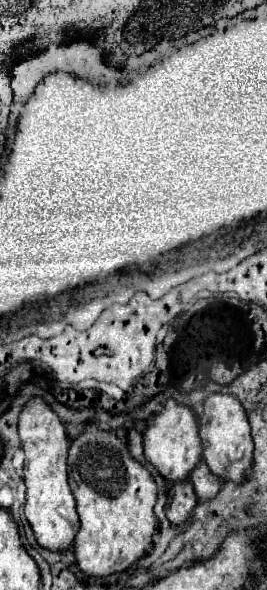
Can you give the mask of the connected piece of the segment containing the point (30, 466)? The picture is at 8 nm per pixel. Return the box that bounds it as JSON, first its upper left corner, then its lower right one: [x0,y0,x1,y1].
[18,396,80,550]

